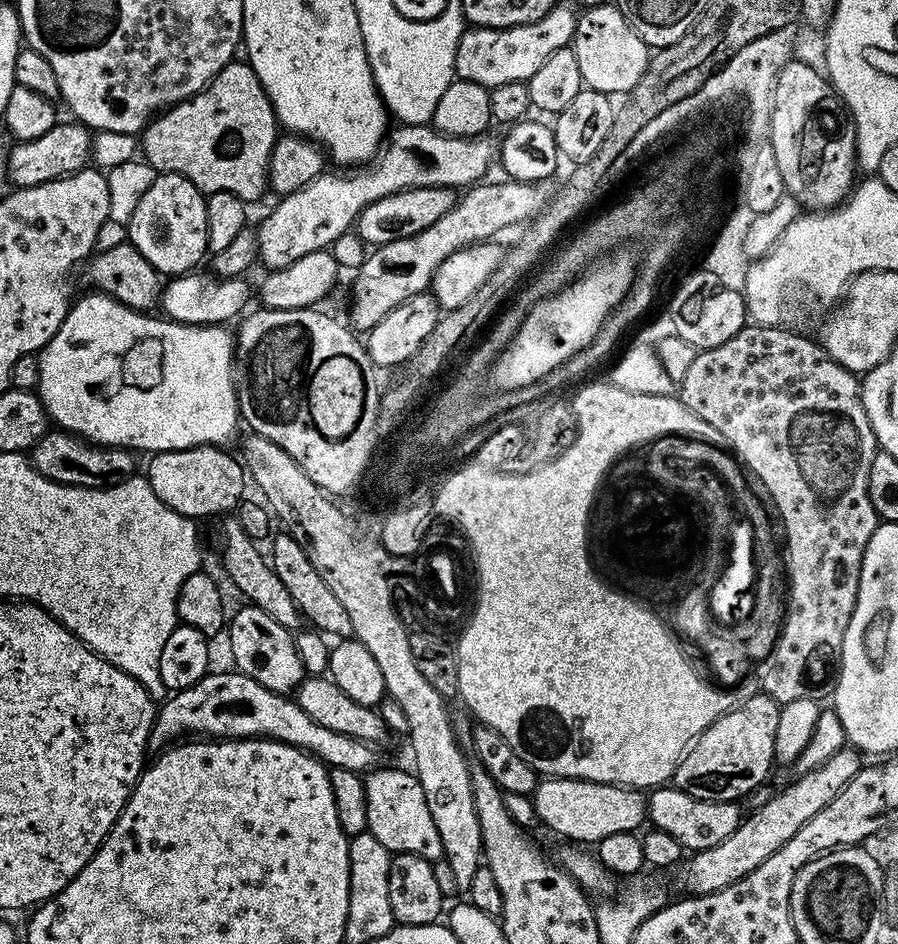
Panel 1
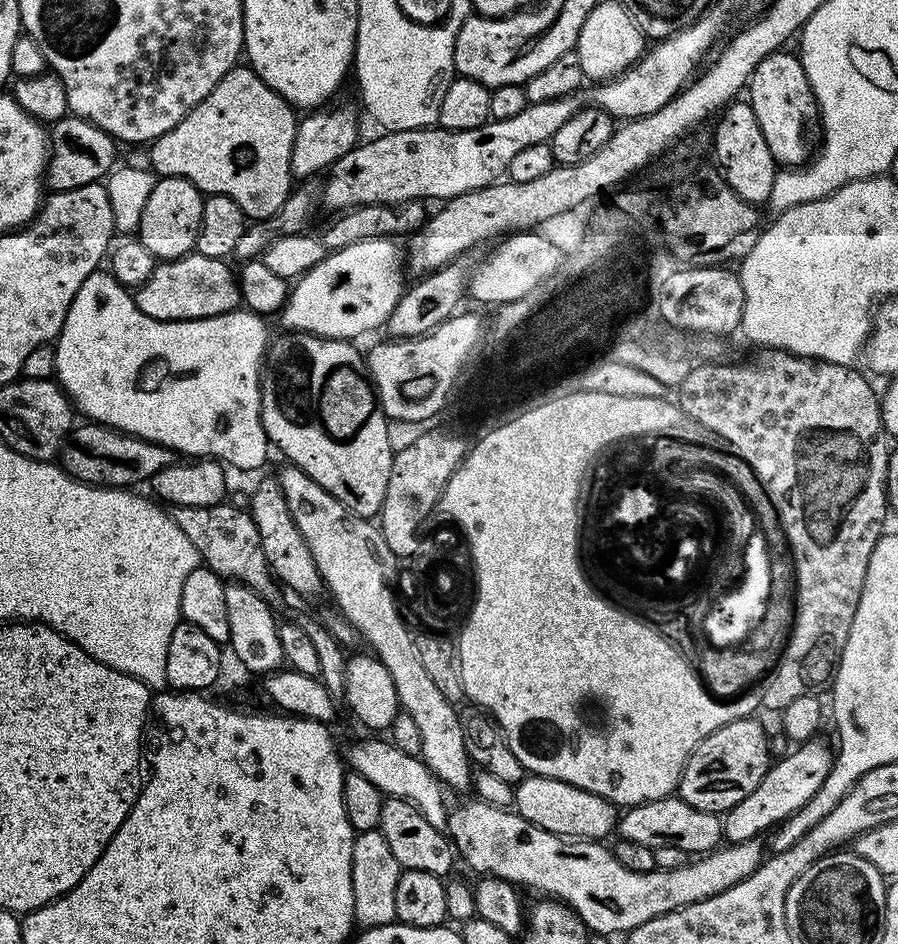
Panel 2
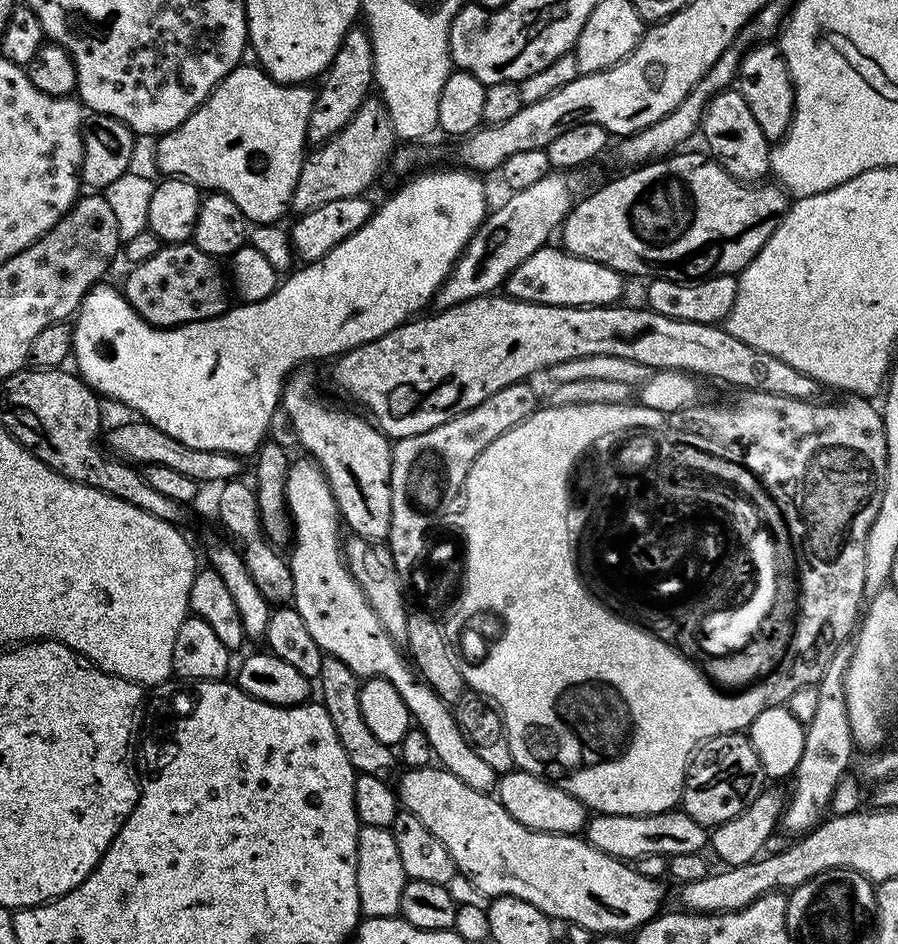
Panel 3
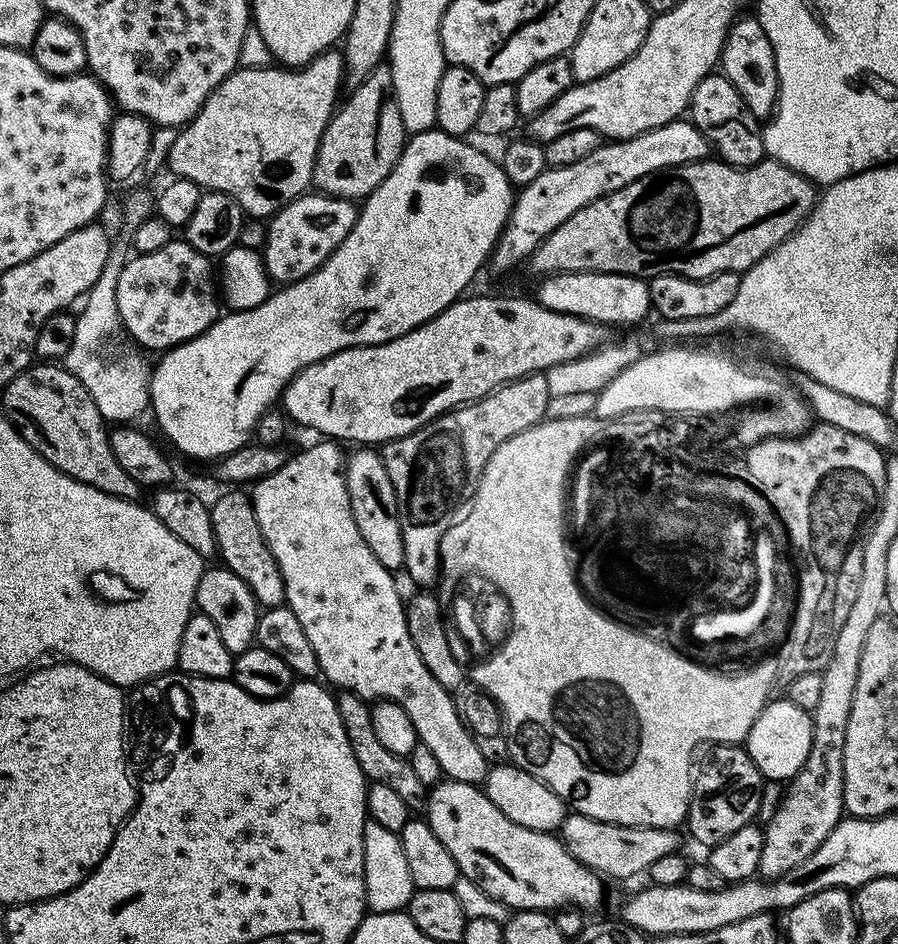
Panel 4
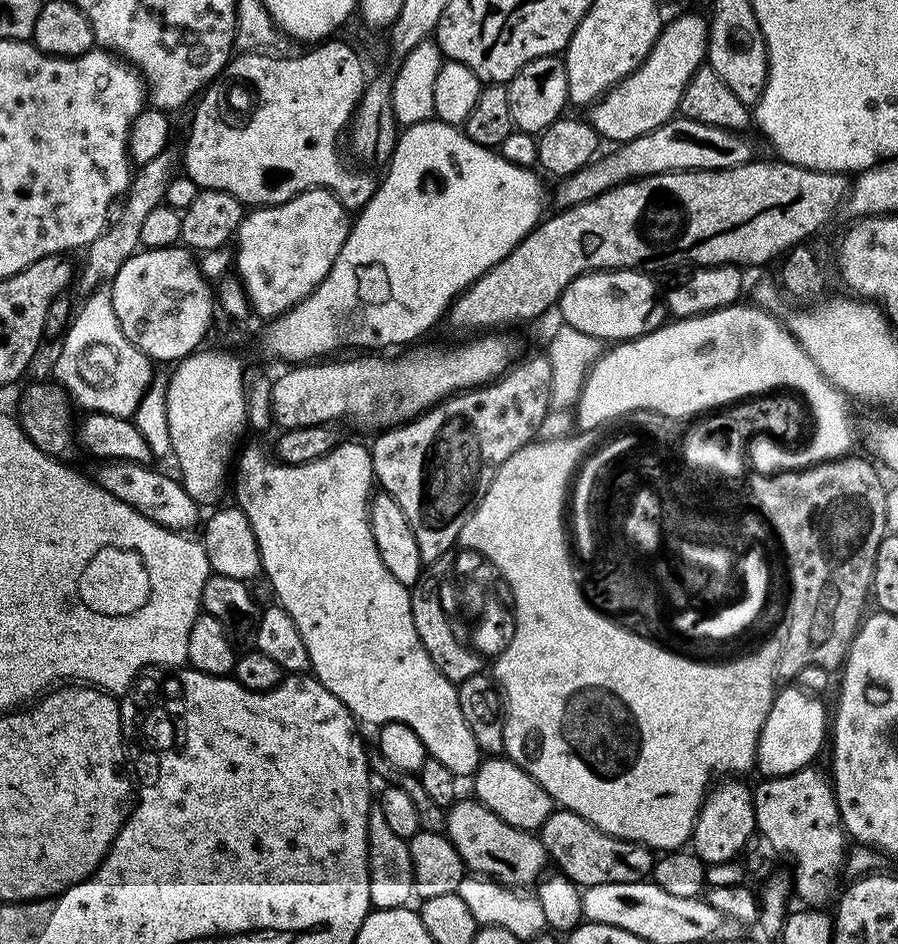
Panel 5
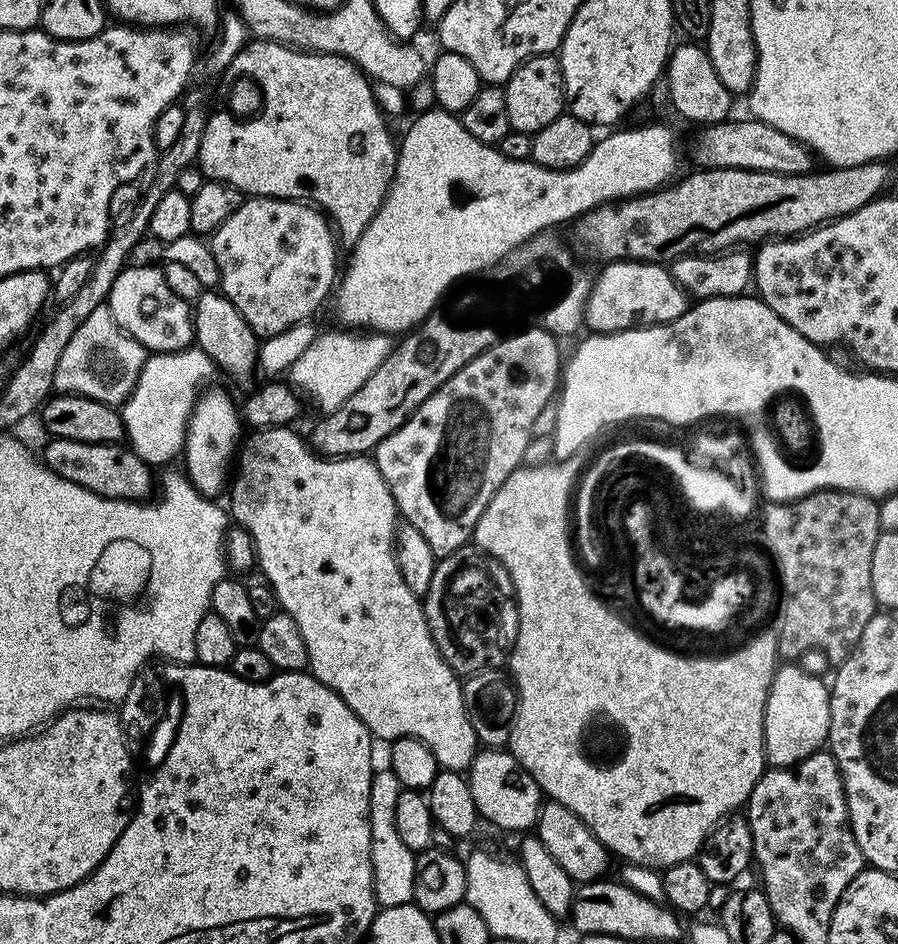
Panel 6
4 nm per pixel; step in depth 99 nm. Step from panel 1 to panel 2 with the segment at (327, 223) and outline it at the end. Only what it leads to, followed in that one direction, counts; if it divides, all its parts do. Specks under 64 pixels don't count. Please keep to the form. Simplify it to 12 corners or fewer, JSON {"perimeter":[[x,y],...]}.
{"perimeter":[[583,95],[474,130],[384,132],[327,173],[322,204],[443,202],[489,188]]}

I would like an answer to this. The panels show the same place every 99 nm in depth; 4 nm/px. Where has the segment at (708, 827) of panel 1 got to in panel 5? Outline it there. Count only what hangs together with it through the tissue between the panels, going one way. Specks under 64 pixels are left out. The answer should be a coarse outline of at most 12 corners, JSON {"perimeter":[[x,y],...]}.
{"perimeter":[[570,810],[538,829],[581,889],[647,881],[653,849]]}

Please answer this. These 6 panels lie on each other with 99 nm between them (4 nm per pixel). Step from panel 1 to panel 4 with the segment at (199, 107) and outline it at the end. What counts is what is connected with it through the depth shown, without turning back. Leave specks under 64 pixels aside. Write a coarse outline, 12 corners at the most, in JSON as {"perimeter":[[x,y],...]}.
{"perimeter":[[336,50],[237,67],[173,135],[171,175],[271,218],[312,184]]}

